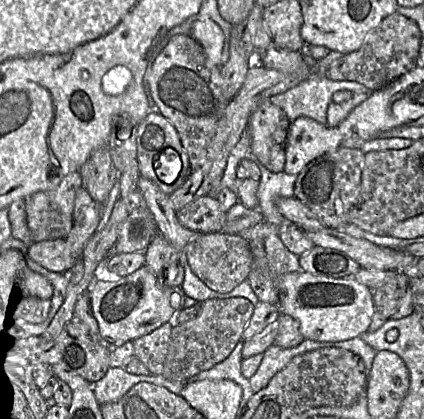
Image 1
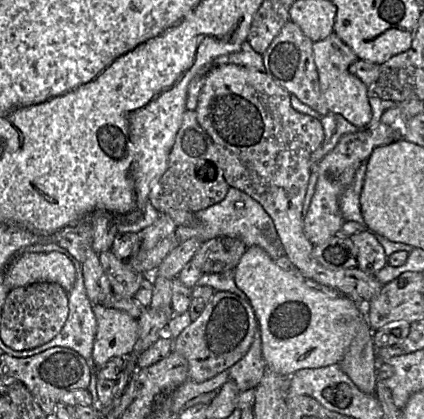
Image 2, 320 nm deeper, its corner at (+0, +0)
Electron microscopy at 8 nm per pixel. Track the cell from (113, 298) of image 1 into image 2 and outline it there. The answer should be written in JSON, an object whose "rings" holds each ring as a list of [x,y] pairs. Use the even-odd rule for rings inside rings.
{"rings":[[[93,305],[97,331],[91,364],[101,368],[112,357],[128,357],[139,337],[138,319],[126,312],[103,305]]]}

